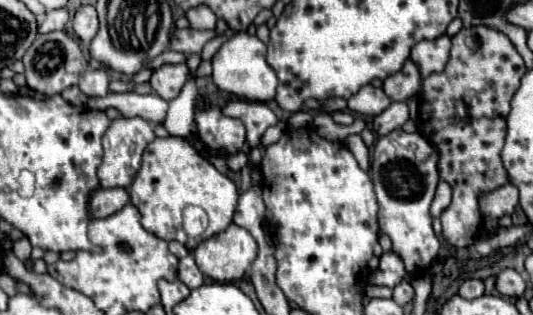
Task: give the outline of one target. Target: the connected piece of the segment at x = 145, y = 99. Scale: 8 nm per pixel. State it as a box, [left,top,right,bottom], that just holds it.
[88,93,168,123]

